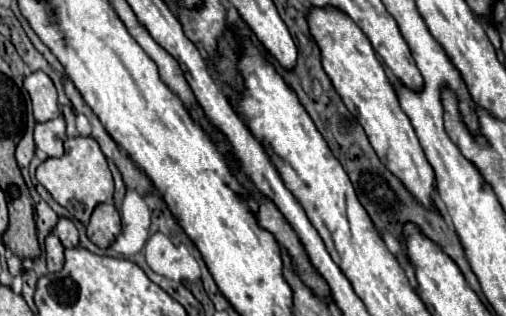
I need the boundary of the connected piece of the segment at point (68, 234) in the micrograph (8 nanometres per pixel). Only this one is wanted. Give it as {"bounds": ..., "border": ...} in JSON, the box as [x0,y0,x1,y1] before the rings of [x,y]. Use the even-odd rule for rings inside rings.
{"bounds":[54,217,78,247],"border":[[[62,217],[54,229],[54,235],[62,241],[64,247],[78,247],[78,229],[70,219]]]}

